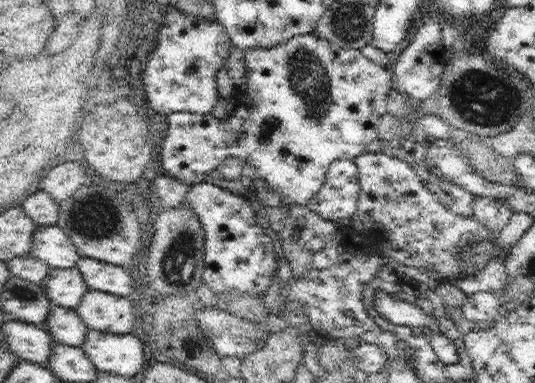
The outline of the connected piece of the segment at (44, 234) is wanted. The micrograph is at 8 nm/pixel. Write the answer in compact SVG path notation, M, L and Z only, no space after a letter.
M37 224L37 229L32 237L30 255L46 261L52 268L70 269L81 261L81 256L74 243L58 225Z

